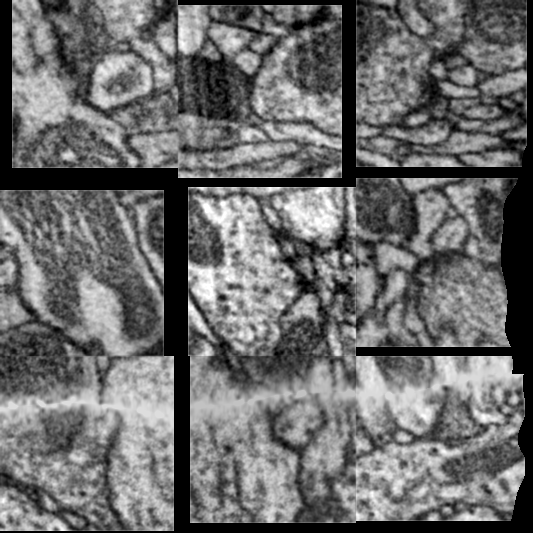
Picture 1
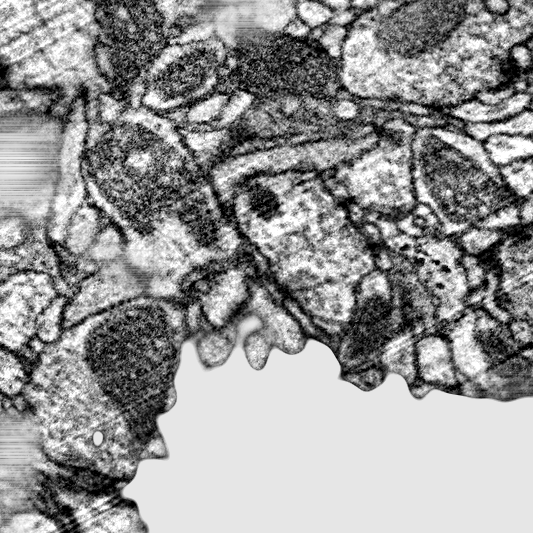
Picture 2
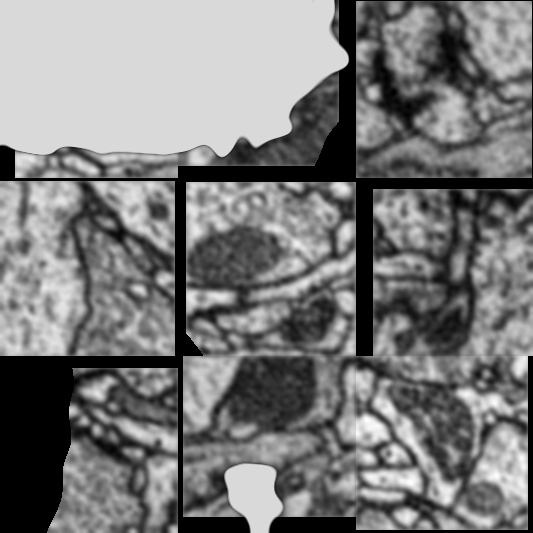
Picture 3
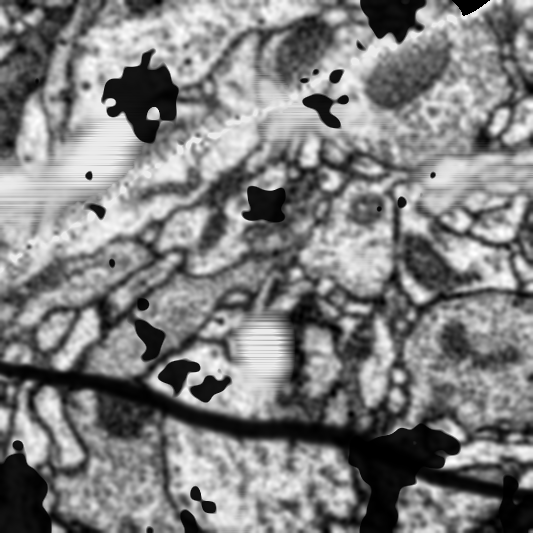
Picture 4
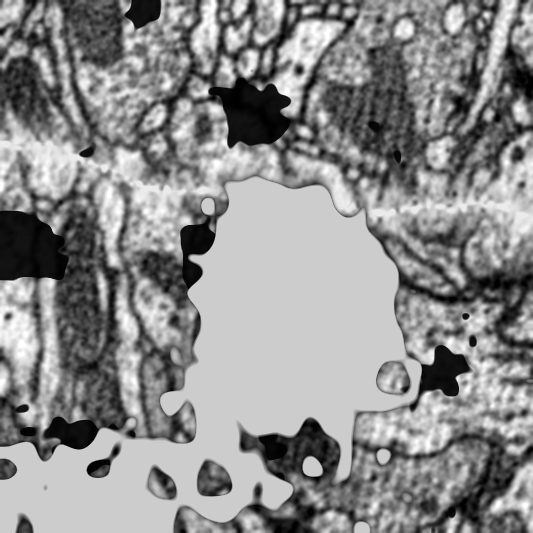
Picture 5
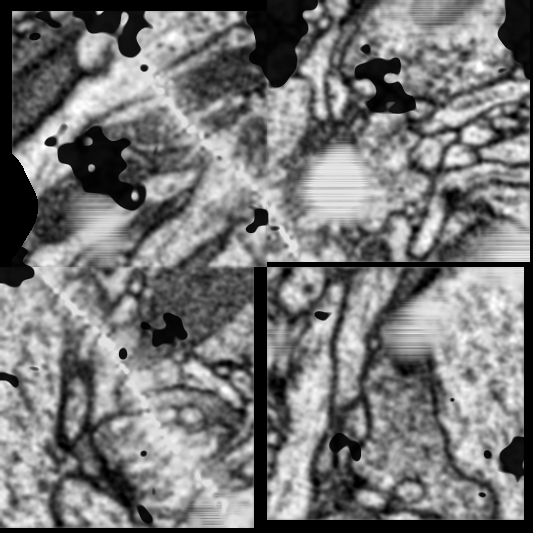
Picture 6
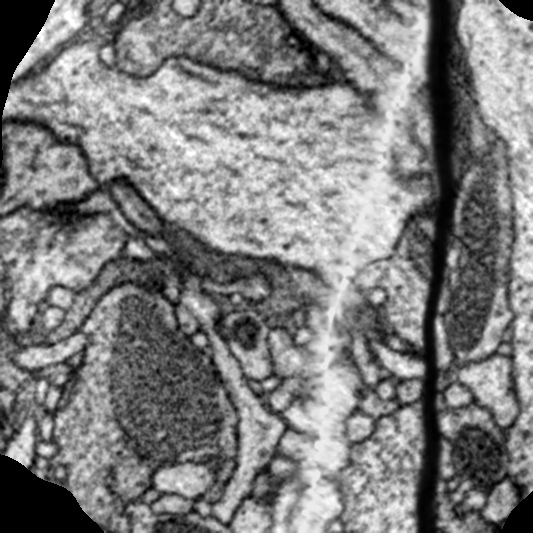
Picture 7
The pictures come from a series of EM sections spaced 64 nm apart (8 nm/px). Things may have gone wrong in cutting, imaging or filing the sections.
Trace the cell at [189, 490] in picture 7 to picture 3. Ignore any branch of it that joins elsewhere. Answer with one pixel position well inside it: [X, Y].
[444, 426]

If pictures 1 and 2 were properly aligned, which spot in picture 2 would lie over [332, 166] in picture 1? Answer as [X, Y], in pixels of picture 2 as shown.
[422, 134]

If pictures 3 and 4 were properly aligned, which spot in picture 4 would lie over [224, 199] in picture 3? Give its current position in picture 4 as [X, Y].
[435, 125]

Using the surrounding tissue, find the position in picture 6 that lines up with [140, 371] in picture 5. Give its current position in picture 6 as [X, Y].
[164, 196]

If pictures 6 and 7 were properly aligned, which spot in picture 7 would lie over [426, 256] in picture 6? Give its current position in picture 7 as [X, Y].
[212, 370]

